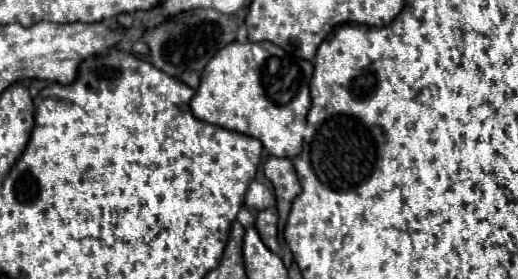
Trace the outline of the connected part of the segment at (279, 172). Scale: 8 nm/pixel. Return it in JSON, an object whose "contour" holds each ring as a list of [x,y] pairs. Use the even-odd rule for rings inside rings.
{"contour":[[[269,157],[265,163],[265,175],[275,187],[277,195],[277,209],[281,223],[287,219],[293,199],[301,193],[301,185],[295,173],[291,159],[287,157]]]}

